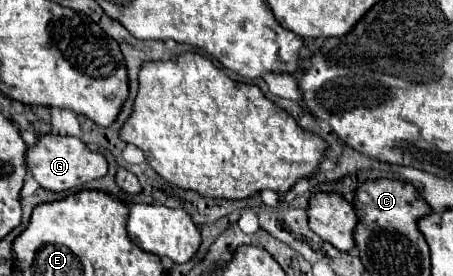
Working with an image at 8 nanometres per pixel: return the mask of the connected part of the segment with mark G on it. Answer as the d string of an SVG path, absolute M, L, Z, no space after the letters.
M60 134L42 136L34 146L28 148L26 162L34 180L42 188L52 190L52 192L64 192L74 186L82 186L90 180L106 176L108 172L108 160L100 152L92 152L80 138L60 136Z

